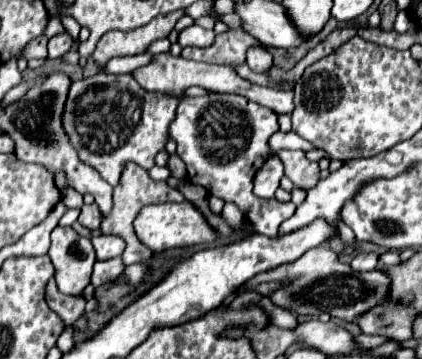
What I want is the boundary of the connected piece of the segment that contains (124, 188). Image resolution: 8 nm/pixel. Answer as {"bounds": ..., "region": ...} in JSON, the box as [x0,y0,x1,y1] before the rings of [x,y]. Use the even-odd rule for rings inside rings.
{"bounds":[100,164,184,284],"region":[[[126,164],[124,172],[122,172],[120,184],[114,188],[114,208],[112,208],[110,216],[104,216],[104,218],[102,218],[100,230],[102,230],[104,234],[116,234],[116,236],[120,236],[120,238],[126,242],[126,250],[124,250],[124,254],[122,254],[124,264],[126,264],[126,260],[128,260],[128,266],[130,266],[130,264],[144,264],[144,266],[146,266],[146,274],[144,274],[144,278],[142,278],[140,284],[146,284],[148,278],[150,278],[150,272],[152,272],[152,264],[150,264],[150,262],[152,262],[154,254],[152,254],[146,246],[140,244],[140,240],[138,240],[138,236],[136,236],[136,232],[134,232],[132,222],[134,222],[134,218],[138,216],[138,212],[140,212],[144,206],[148,206],[148,204],[160,204],[160,202],[168,202],[168,200],[182,202],[182,200],[184,200],[184,194],[182,194],[180,190],[176,190],[176,188],[170,188],[164,180],[152,180],[150,174],[148,174],[148,170],[138,168],[136,164]]]}

